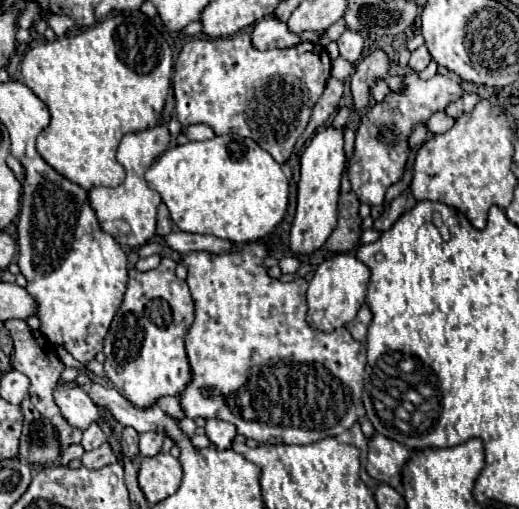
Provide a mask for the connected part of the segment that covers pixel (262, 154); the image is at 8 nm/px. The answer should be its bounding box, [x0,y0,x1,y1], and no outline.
[146,134,288,244]

